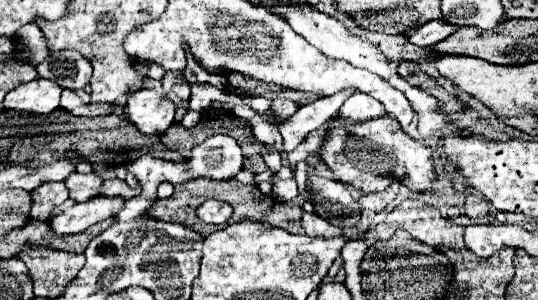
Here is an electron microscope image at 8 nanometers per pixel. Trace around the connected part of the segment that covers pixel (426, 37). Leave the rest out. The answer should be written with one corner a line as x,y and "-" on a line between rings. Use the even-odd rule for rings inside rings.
431,21
431,23
425,23
423,27
417,27
413,35
409,37
409,43
419,45
419,47
431,47
439,39
445,39
447,35
451,35
451,31
457,31
457,27
449,27
449,23

